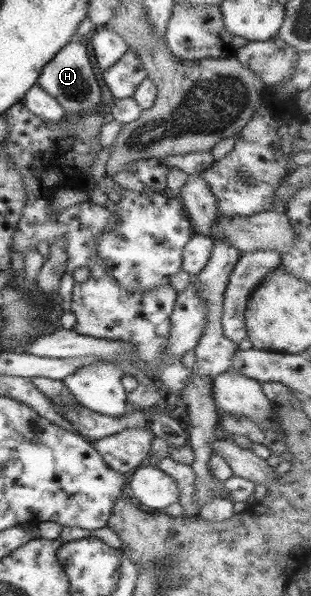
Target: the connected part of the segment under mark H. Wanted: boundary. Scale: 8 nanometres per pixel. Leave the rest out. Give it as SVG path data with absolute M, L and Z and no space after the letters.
M71 40L42 68L35 81L48 96L51 96L63 109L66 115L84 114L92 106L100 102L100 90L90 67L87 43L80 40Z

